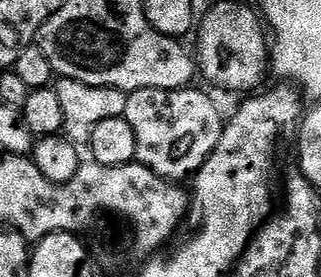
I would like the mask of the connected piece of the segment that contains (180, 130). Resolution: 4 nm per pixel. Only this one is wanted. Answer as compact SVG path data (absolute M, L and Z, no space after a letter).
M145 88L127 94L123 117L137 142L135 161L149 168L168 182L182 183L198 174L205 160L217 148L225 125L224 115L219 115L215 102L196 88L158 90Z

